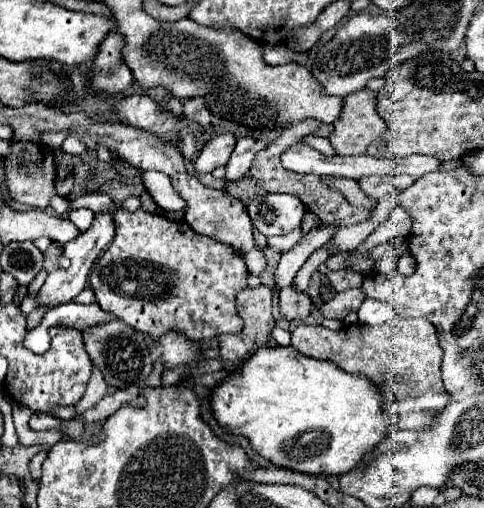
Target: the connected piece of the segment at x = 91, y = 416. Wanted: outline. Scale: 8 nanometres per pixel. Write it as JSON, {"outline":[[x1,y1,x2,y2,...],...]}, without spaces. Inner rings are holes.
{"outline":[[117,390,109,396,105,396,97,406,93,406,91,410,87,410,83,414,83,420,85,422,99,422,99,420,105,420,107,416,111,416,111,412,115,412,119,406,123,406,125,402,131,402,133,398,137,398,139,392,131,392,131,390]]}

